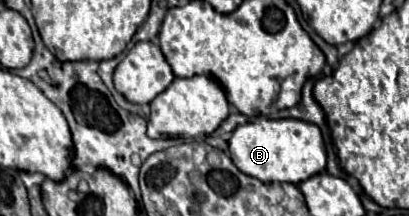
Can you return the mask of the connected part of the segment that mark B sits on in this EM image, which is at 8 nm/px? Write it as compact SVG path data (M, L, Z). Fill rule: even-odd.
M263 119L259 123L239 125L229 139L229 153L233 163L249 177L263 183L295 183L321 173L327 163L323 137L317 125L299 119Z

